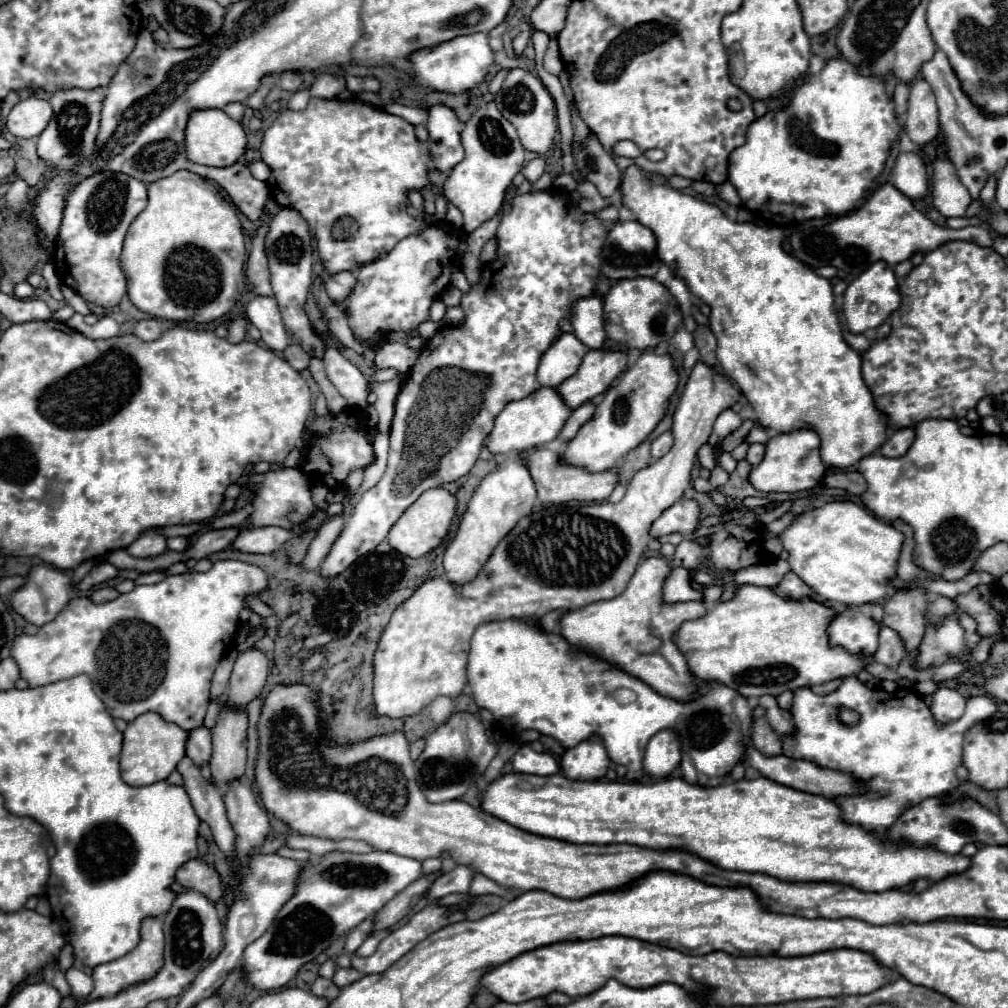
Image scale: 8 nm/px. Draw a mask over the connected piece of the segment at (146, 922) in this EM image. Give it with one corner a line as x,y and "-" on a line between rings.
147,917
141,923
141,941
139,945
129,951
127,955
109,961
109,963
101,963
97,967
93,967
93,981
95,981
95,989
91,991
91,995
83,1001
91,1001
91,999
99,999
99,997
111,997
117,995
119,991
147,981
151,979
161,967
163,967
163,947
165,947
165,939
163,939
163,919
161,917

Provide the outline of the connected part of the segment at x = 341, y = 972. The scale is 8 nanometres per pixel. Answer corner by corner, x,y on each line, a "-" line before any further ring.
349,967
349,969
337,969
335,975
333,975
333,981
335,981
337,987
347,987
347,985
355,983
355,981
361,979
361,977
363,977
363,975
361,975
359,971
355,971
353,967

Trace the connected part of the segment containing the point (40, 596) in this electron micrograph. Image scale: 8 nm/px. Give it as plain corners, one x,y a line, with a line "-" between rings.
35,565
31,567
25,583
11,593
11,607
23,615
29,623
41,627
57,617
57,613
71,599
69,577
61,571
53,571
51,565

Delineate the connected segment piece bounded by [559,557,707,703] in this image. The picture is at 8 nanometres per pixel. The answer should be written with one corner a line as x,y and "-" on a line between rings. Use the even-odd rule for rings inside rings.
649,557
639,563
627,589
609,601
597,601
561,617
561,633
571,645
593,649
603,659
621,665
629,675
641,679
657,693
687,703
697,697
697,685
687,669
685,657
673,643
673,633
683,621
699,619
707,613
703,601
665,603
663,583
671,573
665,557

